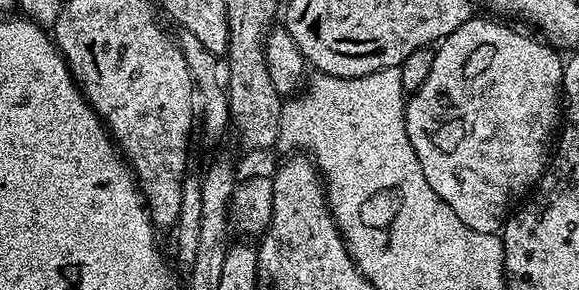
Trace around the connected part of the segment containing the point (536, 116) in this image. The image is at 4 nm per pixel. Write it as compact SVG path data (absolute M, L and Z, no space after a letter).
M481 17L467 20L453 34L445 37L436 48L433 68L420 89L410 94L406 100L406 130L409 131L410 142L417 151L418 161L425 174L425 179L439 198L453 208L457 217L473 231L482 234L496 233L502 230L512 209L538 184L546 172L551 155L551 146L561 117L563 67L560 54L546 42L523 35L501 23L495 23Z

